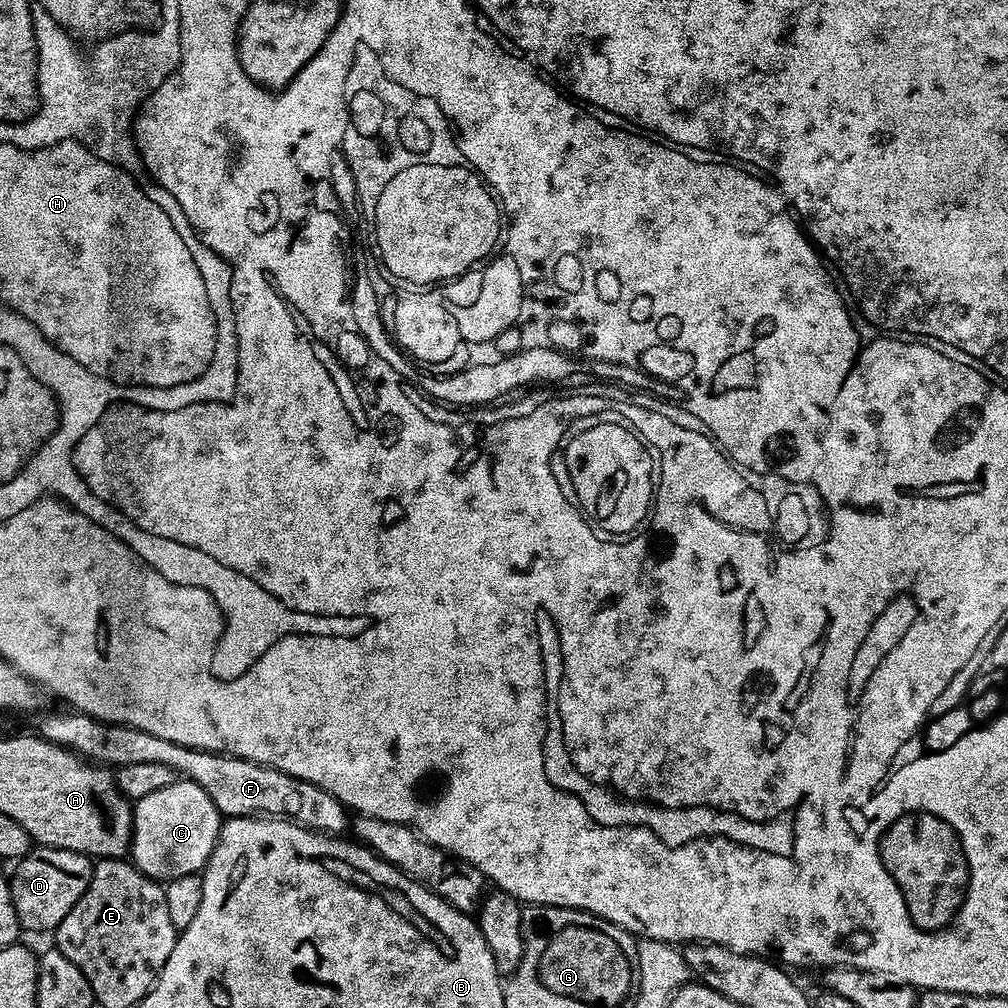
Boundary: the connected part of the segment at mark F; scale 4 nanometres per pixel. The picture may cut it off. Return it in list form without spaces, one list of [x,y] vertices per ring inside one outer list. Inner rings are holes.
[[[63,710],[52,712],[40,720],[38,735],[42,740],[66,748],[69,752],[83,756],[85,760],[101,766],[108,765],[119,770],[126,766],[138,766],[138,762],[158,762],[170,766],[170,770],[186,780],[193,780],[206,794],[221,814],[221,817],[267,816],[283,818],[300,824],[303,828],[313,828],[325,834],[340,834],[349,827],[350,816],[343,804],[326,790],[305,780],[294,778],[277,768],[259,764],[253,760],[243,760],[237,756],[226,756],[219,752],[203,752],[200,748],[187,748],[158,738],[158,734],[146,734],[146,730],[131,728],[125,724],[107,724],[83,712]]]

